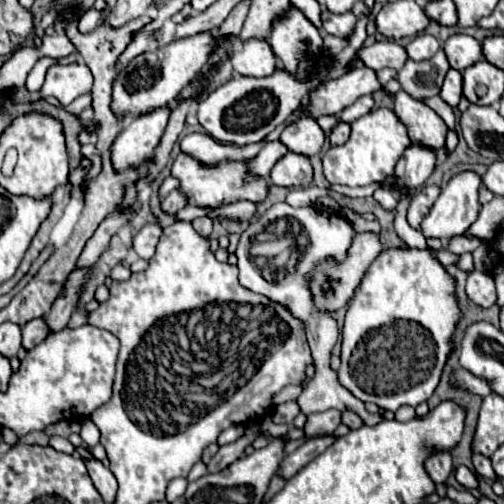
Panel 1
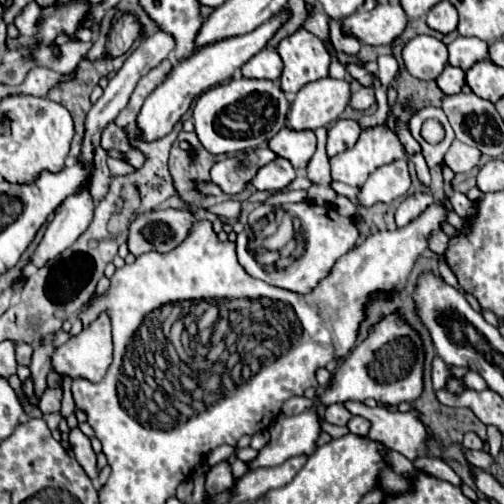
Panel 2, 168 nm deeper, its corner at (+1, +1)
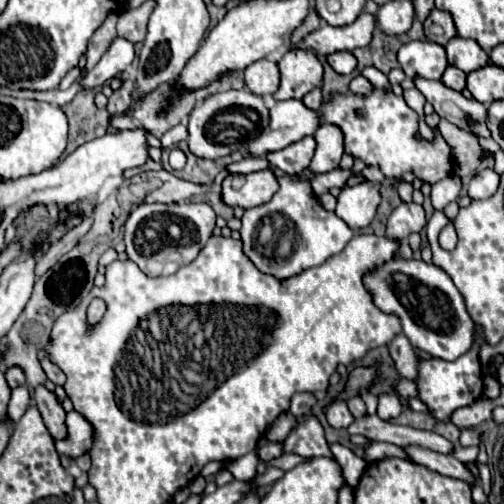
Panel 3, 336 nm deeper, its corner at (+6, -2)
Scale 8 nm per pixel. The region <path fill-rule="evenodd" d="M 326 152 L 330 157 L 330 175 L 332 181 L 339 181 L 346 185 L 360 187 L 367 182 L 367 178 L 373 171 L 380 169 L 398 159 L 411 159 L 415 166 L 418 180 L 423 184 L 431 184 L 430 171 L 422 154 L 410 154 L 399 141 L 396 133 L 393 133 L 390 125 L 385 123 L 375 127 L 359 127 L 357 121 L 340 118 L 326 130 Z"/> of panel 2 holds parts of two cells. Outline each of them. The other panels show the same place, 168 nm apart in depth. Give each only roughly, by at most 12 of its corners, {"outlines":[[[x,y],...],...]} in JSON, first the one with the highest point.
{"outlines":[[[340,118],[326,130],[328,157],[355,145],[361,127]],[[385,123],[363,127],[330,158],[331,180],[361,188],[373,171],[411,159],[430,185],[422,154],[407,153]]]}

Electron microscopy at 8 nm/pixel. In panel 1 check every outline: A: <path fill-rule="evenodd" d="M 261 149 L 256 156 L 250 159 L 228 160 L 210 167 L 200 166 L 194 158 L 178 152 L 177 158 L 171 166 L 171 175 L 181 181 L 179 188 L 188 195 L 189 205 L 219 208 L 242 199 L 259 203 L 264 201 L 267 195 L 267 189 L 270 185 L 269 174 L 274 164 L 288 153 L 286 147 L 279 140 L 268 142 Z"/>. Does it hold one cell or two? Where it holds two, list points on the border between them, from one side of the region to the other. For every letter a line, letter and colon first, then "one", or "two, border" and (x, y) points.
A: two, border (246, 160), (247, 171), (253, 177), (267, 180)

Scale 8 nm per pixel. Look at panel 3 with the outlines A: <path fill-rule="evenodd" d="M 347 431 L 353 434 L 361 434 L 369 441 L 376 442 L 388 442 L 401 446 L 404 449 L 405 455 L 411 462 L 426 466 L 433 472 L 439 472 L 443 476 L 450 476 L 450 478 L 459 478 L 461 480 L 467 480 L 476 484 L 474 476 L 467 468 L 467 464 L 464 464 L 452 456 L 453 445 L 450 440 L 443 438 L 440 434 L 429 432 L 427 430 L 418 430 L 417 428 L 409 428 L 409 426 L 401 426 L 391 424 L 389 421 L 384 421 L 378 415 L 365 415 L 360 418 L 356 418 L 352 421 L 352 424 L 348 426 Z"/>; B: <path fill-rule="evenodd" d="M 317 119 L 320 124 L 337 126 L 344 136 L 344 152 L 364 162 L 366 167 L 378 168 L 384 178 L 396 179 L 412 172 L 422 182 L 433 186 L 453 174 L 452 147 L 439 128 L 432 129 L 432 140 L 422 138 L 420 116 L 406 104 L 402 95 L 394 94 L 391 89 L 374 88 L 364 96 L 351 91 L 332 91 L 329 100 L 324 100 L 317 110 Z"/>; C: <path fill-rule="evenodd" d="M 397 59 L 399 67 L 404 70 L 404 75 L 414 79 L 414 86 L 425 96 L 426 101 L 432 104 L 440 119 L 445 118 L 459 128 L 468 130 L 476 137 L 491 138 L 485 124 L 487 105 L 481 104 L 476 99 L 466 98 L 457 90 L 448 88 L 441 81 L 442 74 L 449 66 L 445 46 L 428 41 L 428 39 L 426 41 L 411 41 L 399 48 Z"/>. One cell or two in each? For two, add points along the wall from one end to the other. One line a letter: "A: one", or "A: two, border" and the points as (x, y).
A: two, border (403, 447), (406, 444), (418, 444), (443, 453), (451, 453)
B: one
C: two, border (412, 77), (414, 75), (421, 75), (429, 79), (440, 80)

